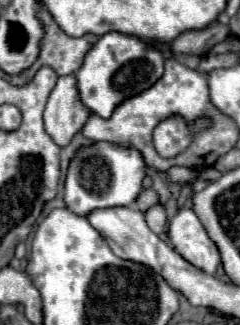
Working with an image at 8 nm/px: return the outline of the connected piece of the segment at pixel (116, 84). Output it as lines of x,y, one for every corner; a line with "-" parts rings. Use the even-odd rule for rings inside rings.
109,32
101,36
97,44
87,52
81,68
73,76
77,82
79,98
85,104
85,108
91,114
109,120
117,104
151,88
163,76
163,56
153,44
147,44
141,38

